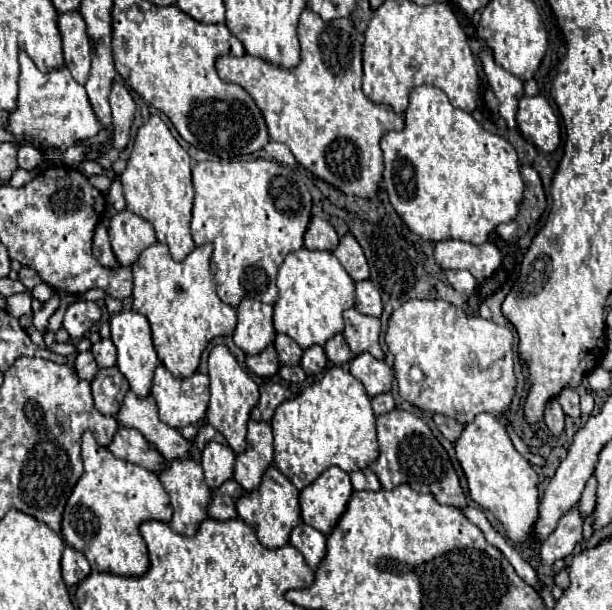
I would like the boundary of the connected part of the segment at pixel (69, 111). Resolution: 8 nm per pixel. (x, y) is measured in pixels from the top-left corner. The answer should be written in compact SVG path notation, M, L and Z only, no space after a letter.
M25 52L19 54L19 66L19 100L17 110L11 112L11 126L7 126L7 130L15 134L19 142L31 142L35 148L49 146L55 150L65 150L79 138L97 136L103 126L93 112L85 88L73 80L67 68L43 74Z

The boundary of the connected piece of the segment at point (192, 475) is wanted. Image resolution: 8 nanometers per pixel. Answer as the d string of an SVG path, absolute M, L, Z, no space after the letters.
M193 458L173 460L169 462L169 468L159 474L159 480L165 486L171 498L171 506L173 506L173 518L169 522L171 530L181 536L193 536L199 524L207 518L207 506L211 502L211 490L203 480L203 468Z

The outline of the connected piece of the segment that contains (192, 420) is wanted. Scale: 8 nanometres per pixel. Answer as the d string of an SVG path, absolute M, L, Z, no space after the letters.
M159 364L155 370L151 396L157 402L159 418L165 424L169 424L171 428L185 428L191 424L199 424L201 420L205 420L205 412L207 412L207 404L209 404L209 376L197 372L189 378L177 380L163 364Z

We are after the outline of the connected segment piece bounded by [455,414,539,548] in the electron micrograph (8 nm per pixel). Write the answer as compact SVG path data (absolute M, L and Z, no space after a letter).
M479 414L465 426L455 450L467 476L471 498L503 524L509 540L535 548L537 542L533 540L533 528L539 520L539 476L535 468L515 450L505 424L491 414Z

